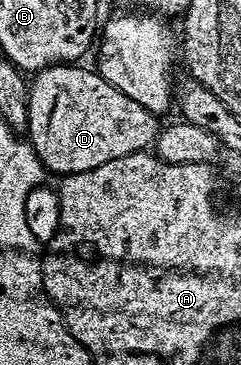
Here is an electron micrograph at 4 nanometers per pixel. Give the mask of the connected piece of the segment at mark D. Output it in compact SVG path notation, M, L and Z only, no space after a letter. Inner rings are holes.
M55 65L37 72L29 80L30 100L28 101L28 141L40 157L51 176L65 177L117 164L117 159L126 159L157 140L160 130L159 116L132 101L118 88L83 65Z

